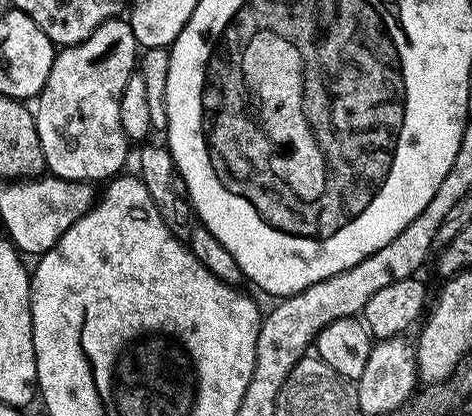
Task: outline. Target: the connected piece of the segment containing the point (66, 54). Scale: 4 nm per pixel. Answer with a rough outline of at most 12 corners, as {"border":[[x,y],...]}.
{"border":[[121,16],[54,53],[35,99],[52,177],[104,183],[131,143]]}

